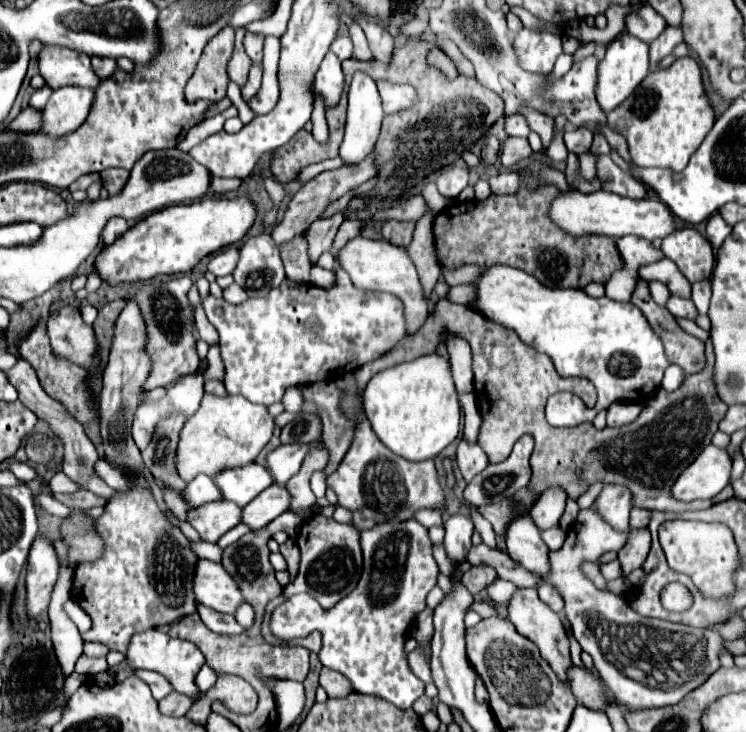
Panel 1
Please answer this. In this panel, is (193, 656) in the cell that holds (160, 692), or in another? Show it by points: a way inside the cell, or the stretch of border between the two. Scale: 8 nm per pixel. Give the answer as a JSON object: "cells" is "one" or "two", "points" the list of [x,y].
{"cells":"two","points":[[135,671],[137,669],[144,669],[162,674],[173,686],[173,691]]}

